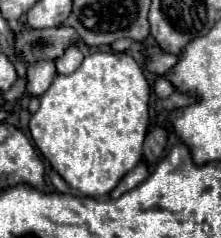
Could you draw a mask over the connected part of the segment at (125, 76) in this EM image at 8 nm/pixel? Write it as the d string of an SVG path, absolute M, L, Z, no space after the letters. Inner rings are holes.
M94 51L84 57L74 73L56 75L48 91L40 97L40 109L30 119L30 133L40 153L72 189L86 197L102 197L108 195L142 159L142 143L150 125L148 99L150 87L144 71L128 53Z

